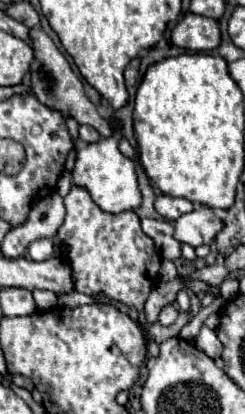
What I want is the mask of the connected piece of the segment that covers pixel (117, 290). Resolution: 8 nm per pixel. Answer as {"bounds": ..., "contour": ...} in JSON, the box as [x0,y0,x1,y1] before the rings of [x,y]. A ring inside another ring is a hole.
{"bounds":[58,186,160,310],"contour":[[[72,186],[64,198],[66,218],[58,230],[58,240],[64,242],[66,258],[74,272],[76,290],[88,296],[106,294],[112,300],[124,302],[134,310],[142,310],[144,302],[158,280],[160,254],[140,228],[140,218],[134,212],[108,214],[102,212],[84,188]]]}

